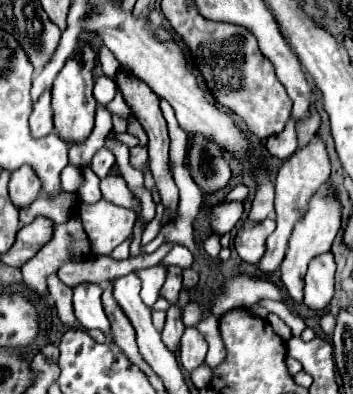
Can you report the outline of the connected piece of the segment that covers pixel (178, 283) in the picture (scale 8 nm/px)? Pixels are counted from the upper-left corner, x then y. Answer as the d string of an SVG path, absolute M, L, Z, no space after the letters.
M168 267L168 277L166 277L166 283L164 283L160 295L174 303L178 299L180 289L182 289L182 269L180 267Z

